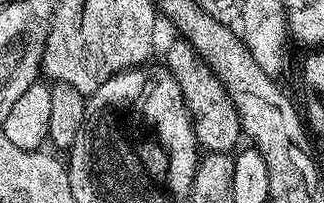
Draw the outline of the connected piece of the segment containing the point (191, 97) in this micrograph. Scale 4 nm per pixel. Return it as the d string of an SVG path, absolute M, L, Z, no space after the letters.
M182 36L176 39L176 42L171 42L167 46L165 65L181 88L181 96L191 114L195 139L207 152L225 154L234 151L240 145L238 142L243 134L243 125L239 122L233 100L229 100L229 92L221 84L219 77L211 71L207 61L200 58L198 52L187 43L187 39Z

